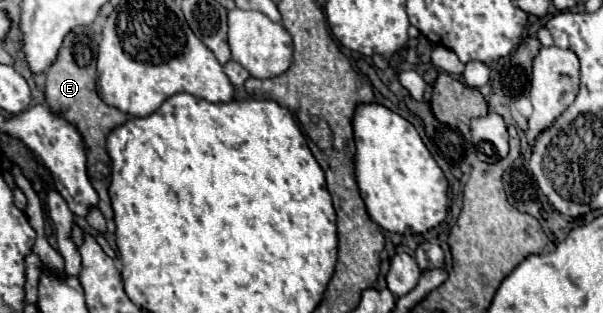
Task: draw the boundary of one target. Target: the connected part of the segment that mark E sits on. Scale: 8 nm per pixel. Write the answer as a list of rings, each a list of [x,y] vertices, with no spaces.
[[[79,26],[71,30],[63,40],[63,46],[59,50],[55,64],[47,70],[45,102],[53,114],[61,114],[67,122],[71,122],[79,130],[85,142],[85,148],[89,150],[89,154],[93,154],[93,158],[87,158],[89,180],[99,194],[99,210],[103,212],[107,220],[113,220],[113,210],[111,210],[111,202],[107,194],[109,180],[111,180],[111,160],[105,150],[105,138],[113,128],[121,126],[127,120],[127,116],[121,110],[101,102],[95,90],[95,84],[93,84],[95,82],[93,80],[93,54],[97,56],[97,38],[91,32],[91,28]]]

